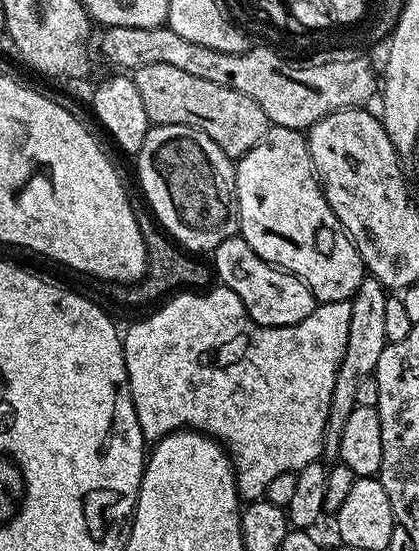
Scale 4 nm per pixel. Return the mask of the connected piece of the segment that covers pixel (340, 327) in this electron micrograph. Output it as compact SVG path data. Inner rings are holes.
M222 284L215 287L206 292L176 293L156 314L133 323L122 335L123 359L144 439L160 440L190 428L218 440L233 459L240 499L249 503L266 495L273 476L294 474L310 462L320 461L334 382L349 340L351 303L324 302L292 326L262 326L245 312L245 304L232 290Z

